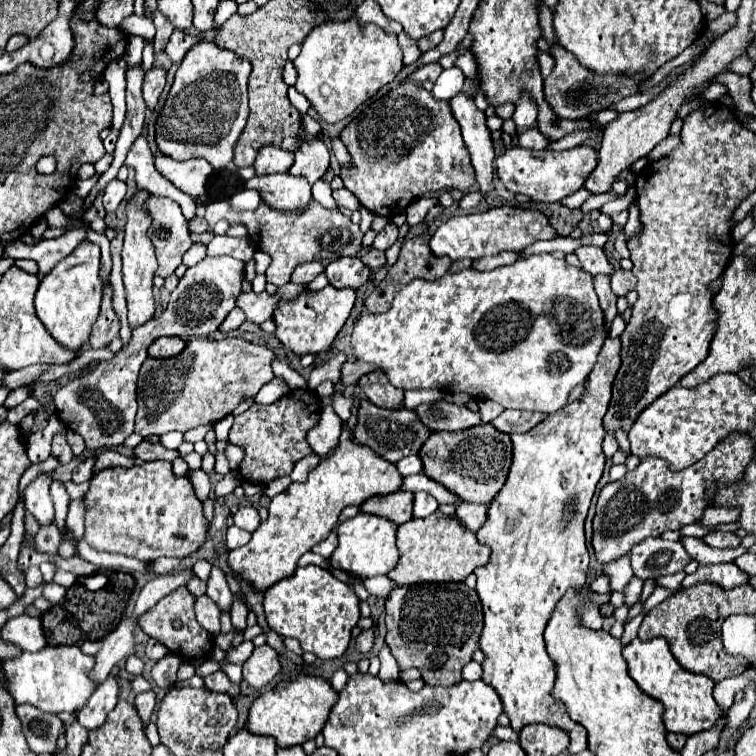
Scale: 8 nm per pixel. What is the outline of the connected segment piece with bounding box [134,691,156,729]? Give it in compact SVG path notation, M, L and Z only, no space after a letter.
M154 691L136 695L134 705L136 705L138 715L140 715L140 719L142 719L142 725L144 725L144 729L146 729L146 725L150 723L150 715L152 715L152 711L154 711L154 705L156 705L156 695L154 695Z

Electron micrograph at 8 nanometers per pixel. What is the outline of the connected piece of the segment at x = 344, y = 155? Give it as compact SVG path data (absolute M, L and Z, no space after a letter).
M336 137L336 139L332 139L332 151L334 151L334 155L336 155L336 159L344 165L344 163L348 163L350 161L350 155L348 155L348 151L346 151L346 147L344 147L344 143Z

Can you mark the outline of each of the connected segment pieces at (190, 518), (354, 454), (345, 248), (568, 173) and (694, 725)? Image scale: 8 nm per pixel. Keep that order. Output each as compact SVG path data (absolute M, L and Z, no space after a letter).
M146 461L132 469L114 467L104 469L90 479L90 491L86 493L86 533L84 539L98 551L116 549L128 557L140 561L152 561L158 557L190 557L196 553L208 537L208 521L202 513L202 503L196 499L188 477L176 477L168 461Z
M354 419L346 423L336 453L310 471L306 483L292 483L284 493L272 499L270 515L252 533L252 539L244 547L228 551L230 569L238 573L240 579L248 581L256 591L264 591L280 579L290 577L296 571L298 559L328 537L344 507L362 505L364 499L388 495L400 489L402 475L396 471L394 463L388 463L372 449L350 441L350 427L354 425Z
M216 201L206 207L206 221L214 225L218 219L228 221L230 225L244 225L248 229L248 237L256 249L270 255L272 263L266 269L268 283L278 287L286 285L292 277L292 271L306 261L334 261L340 257L360 257L362 249L362 233L360 227L348 221L344 213L338 209L330 211L322 207L318 201L310 201L308 207L300 211L278 211L266 203L260 203L256 211L234 211L228 201Z
M514 145L514 149L504 151L496 159L496 169L498 169L500 181L506 185L508 191L528 195L534 201L556 203L556 201L576 193L584 185L584 181L588 179L588 175L596 167L596 163L598 163L596 151L588 145L580 145L580 147L568 149L568 151L560 151L560 153L530 151L530 149Z
M634 639L630 645L622 649L624 661L628 665L628 675L634 679L634 683L652 699L660 701L664 705L664 723L670 733L682 733L682 735L694 735L706 729L712 729L716 721L722 717L722 709L712 697L714 681L706 675L690 673L682 669L674 655L670 653L670 647L666 639L650 639L640 641Z

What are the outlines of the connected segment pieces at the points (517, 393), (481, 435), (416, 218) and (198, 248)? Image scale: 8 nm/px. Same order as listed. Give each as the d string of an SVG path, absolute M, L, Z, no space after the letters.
M548 253L532 255L528 259L520 259L520 261L512 263L512 265L496 267L496 269L484 271L484 273L474 271L474 269L464 269L460 273L446 273L444 277L440 277L436 281L416 279L408 287L404 287L402 291L396 293L390 311L380 313L380 315L364 313L358 319L358 323L354 327L354 333L352 333L354 357L378 365L378 369L384 371L388 375L388 379L390 379L390 383L394 387L398 387L398 389L406 391L406 389L430 389L430 387L436 387L436 389L444 389L444 391L450 391L450 393L462 391L462 393L468 393L468 395L472 395L476 399L496 401L504 409L526 409L526 411L542 411L542 413L556 413L556 411L560 411L566 405L570 391L576 385L584 383L588 373L592 371L604 339L606 339L604 313L600 311L598 297L596 297L594 287L592 287L592 277L584 269L572 267L564 259L556 259L554 255L548 255Z
M480 423L476 427L464 429L464 431L432 431L422 449L418 451L418 457L422 459L422 471L436 483L444 485L448 491L452 491L456 497L468 503L482 503L488 505L500 491L500 487L506 483L506 475L510 471L512 463L512 441L508 435L496 431L490 423Z
M434 197L416 199L416 201L408 207L408 211L406 211L406 225L408 225L408 227L418 225L418 223L424 219L424 215L428 213L428 209L434 207L434 205L436 205L436 199L434 199Z
M192 245L184 255L184 265L192 267L192 265L200 263L204 257L206 257L206 247L204 245Z

